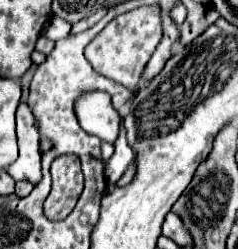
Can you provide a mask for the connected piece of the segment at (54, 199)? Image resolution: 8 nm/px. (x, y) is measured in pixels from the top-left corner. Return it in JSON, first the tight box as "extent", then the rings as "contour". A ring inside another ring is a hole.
{"extent":[44,155,84,221],"contour":[[[58,155],[52,161],[50,173],[52,189],[44,203],[44,215],[56,221],[64,219],[74,209],[84,187],[84,177],[76,155]]]}

